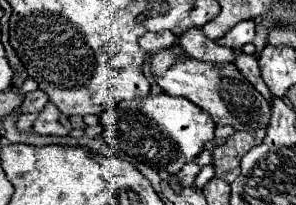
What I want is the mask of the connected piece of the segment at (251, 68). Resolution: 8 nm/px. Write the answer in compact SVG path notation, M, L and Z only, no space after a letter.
M234 50L234 66L242 72L242 76L254 84L256 90L260 90L260 94L266 96L266 100L270 100L270 88L266 86L266 82L260 76L260 68L258 68L258 60L256 58L248 58L242 50Z

